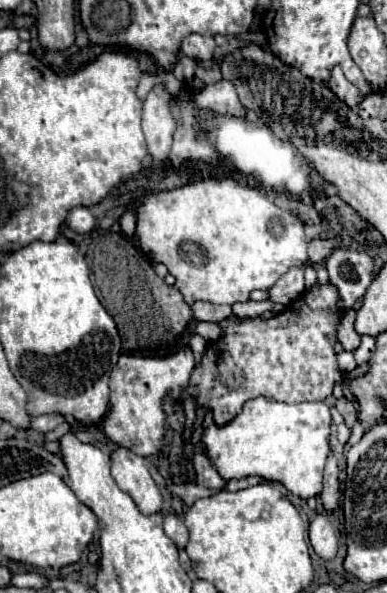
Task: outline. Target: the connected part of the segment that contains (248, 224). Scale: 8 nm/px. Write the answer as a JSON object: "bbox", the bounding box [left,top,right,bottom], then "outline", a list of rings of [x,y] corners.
{"bbox":[136,175,308,303],"outline":[[[232,175],[206,177],[190,181],[190,185],[180,189],[143,195],[136,205],[136,237],[142,251],[152,261],[168,267],[176,277],[176,287],[184,295],[186,303],[244,303],[250,299],[254,289],[270,289],[290,267],[304,267],[308,263],[302,221],[286,211],[282,215],[282,209],[260,193],[260,189],[246,185],[246,179],[236,179]]]}

